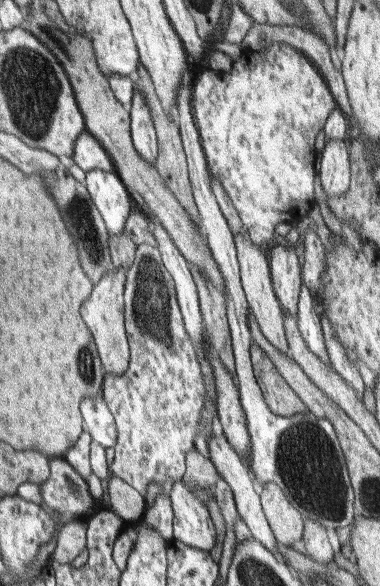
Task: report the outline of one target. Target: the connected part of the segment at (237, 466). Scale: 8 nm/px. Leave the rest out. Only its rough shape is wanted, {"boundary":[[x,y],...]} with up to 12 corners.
{"boundary":[[217,429],[209,460],[234,493],[253,538],[279,560],[260,491],[241,457]]}

